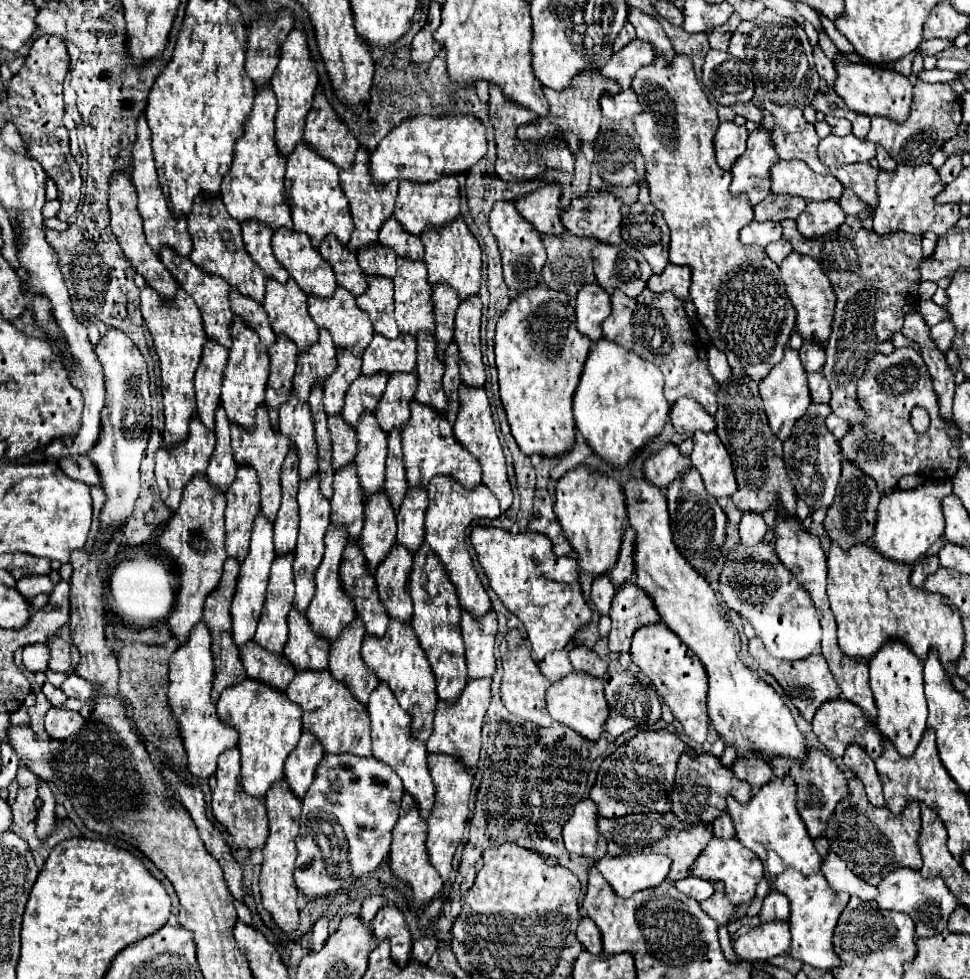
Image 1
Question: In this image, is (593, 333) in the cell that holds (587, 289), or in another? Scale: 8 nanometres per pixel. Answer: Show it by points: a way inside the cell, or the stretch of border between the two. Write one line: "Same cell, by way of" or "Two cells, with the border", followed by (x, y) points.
Same cell, by way of (584, 323)

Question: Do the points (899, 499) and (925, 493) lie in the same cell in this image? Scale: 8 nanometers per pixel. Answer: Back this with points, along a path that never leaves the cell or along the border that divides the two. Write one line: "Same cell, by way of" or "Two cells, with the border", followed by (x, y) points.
Same cell, by way of (912, 498)

